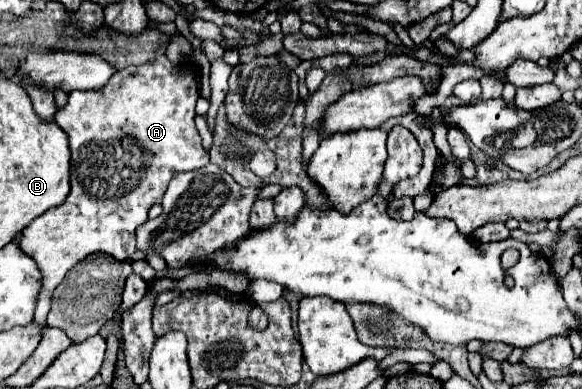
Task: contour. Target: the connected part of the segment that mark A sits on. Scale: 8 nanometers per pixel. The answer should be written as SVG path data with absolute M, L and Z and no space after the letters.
M162 55L154 63L126 67L98 91L72 91L68 95L68 105L58 109L56 125L60 125L70 139L72 189L64 205L48 209L18 235L20 249L38 263L42 273L42 291L36 303L38 323L46 323L46 315L52 305L52 291L76 263L80 263L86 255L100 251L112 255L116 261L128 259L136 251L136 227L146 223L148 209L162 201L168 181L176 173L208 165L208 153L204 151L202 139L194 125L194 107L198 97L200 87L196 65L172 65L168 57Z

